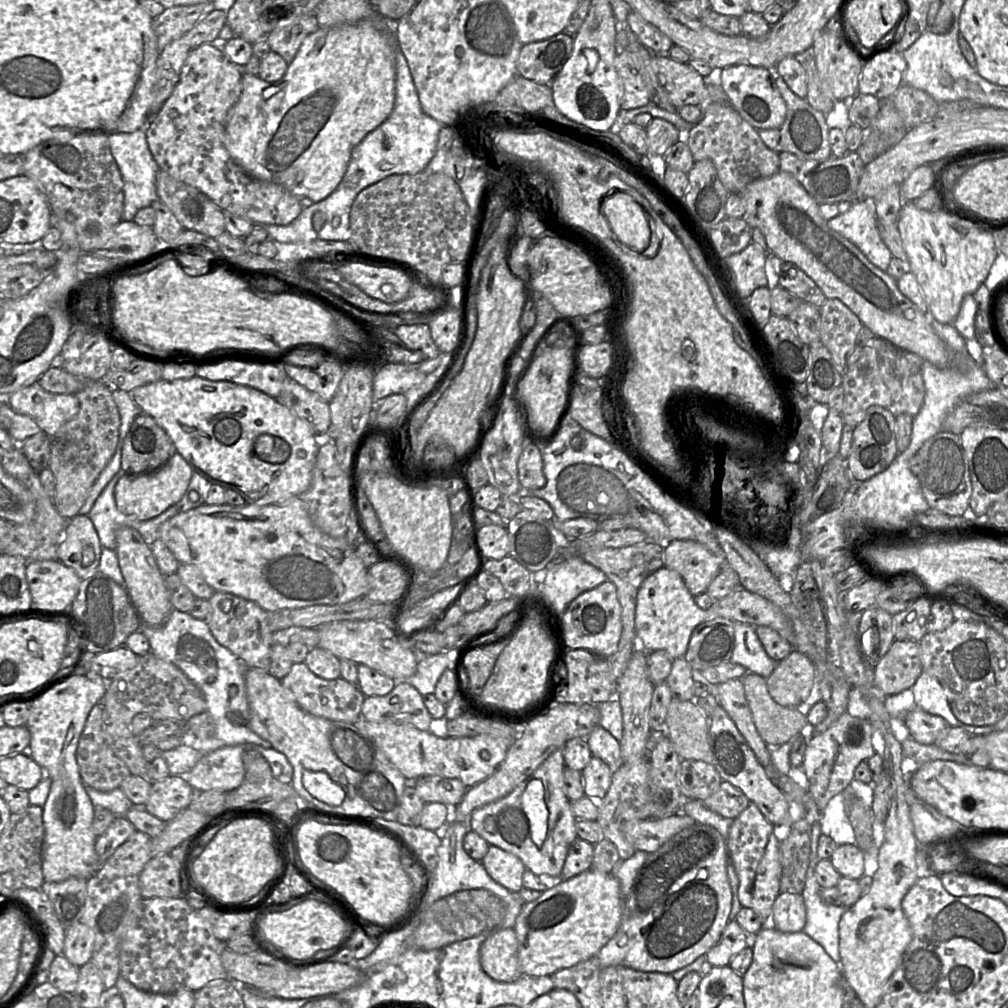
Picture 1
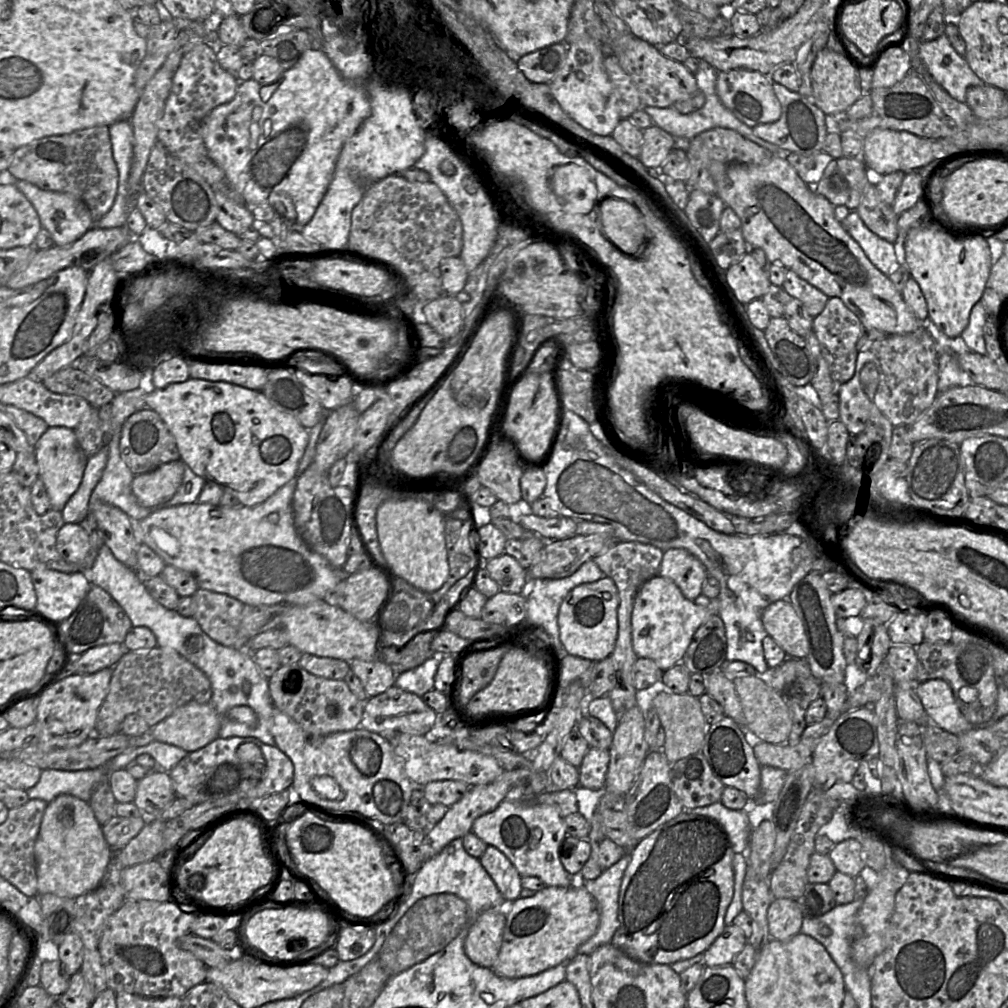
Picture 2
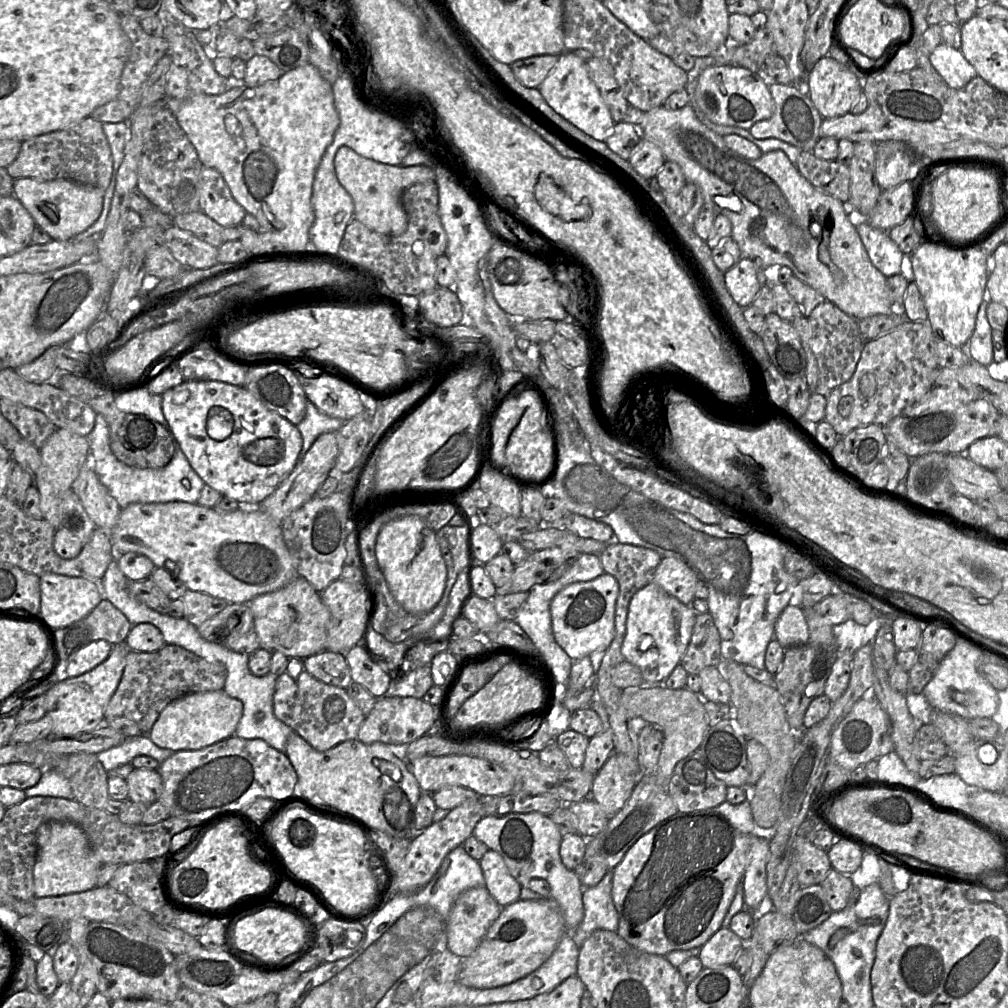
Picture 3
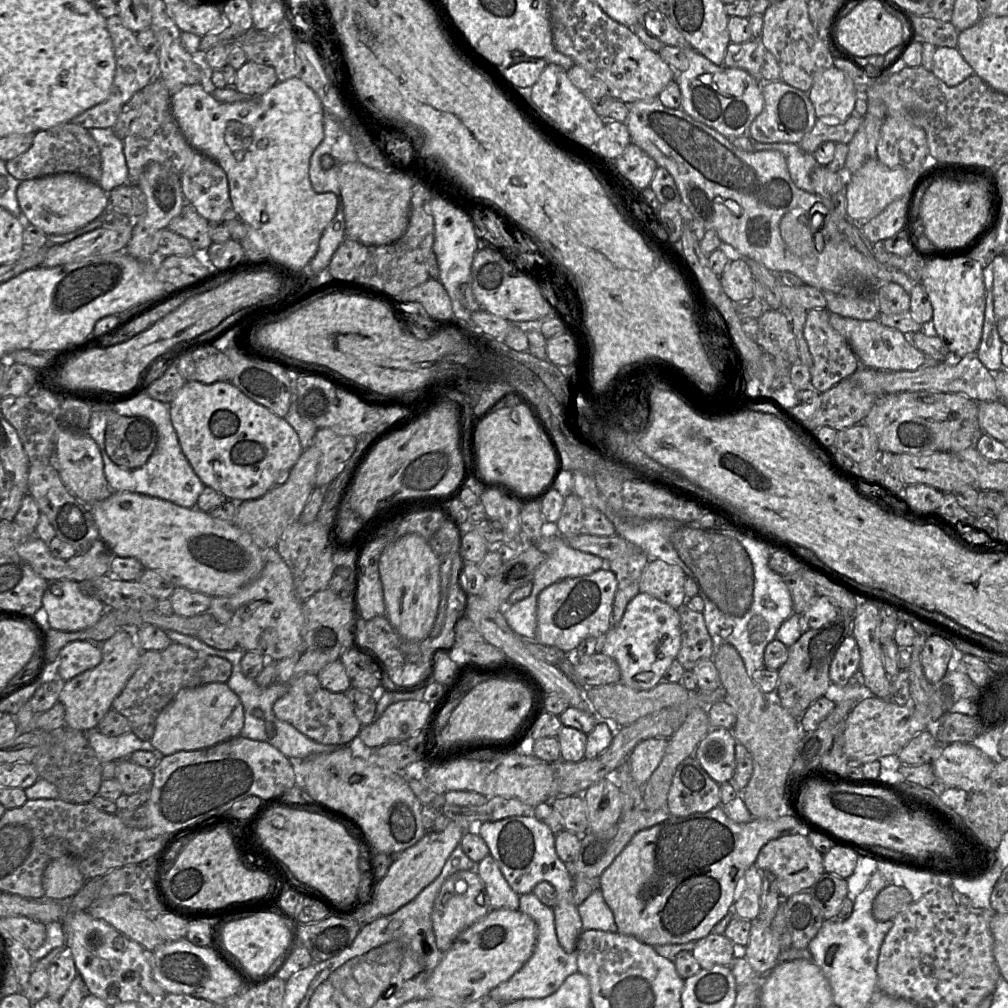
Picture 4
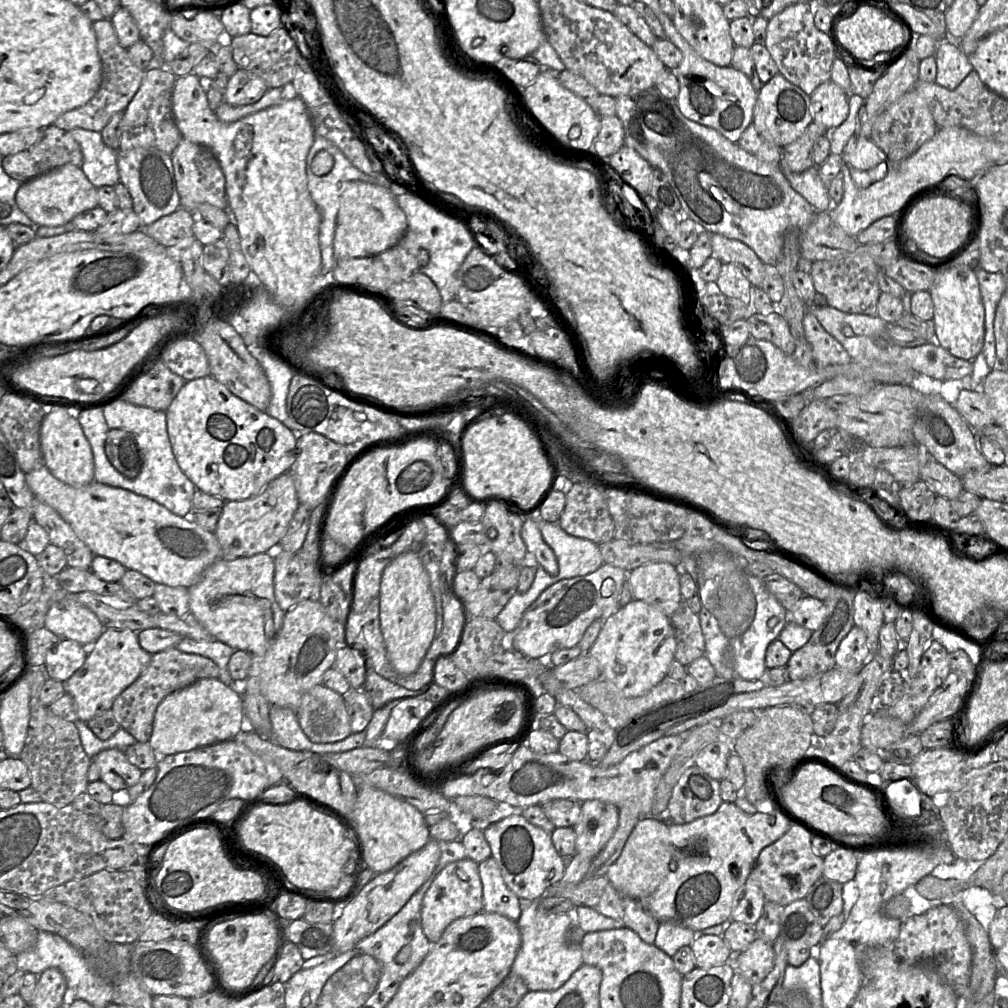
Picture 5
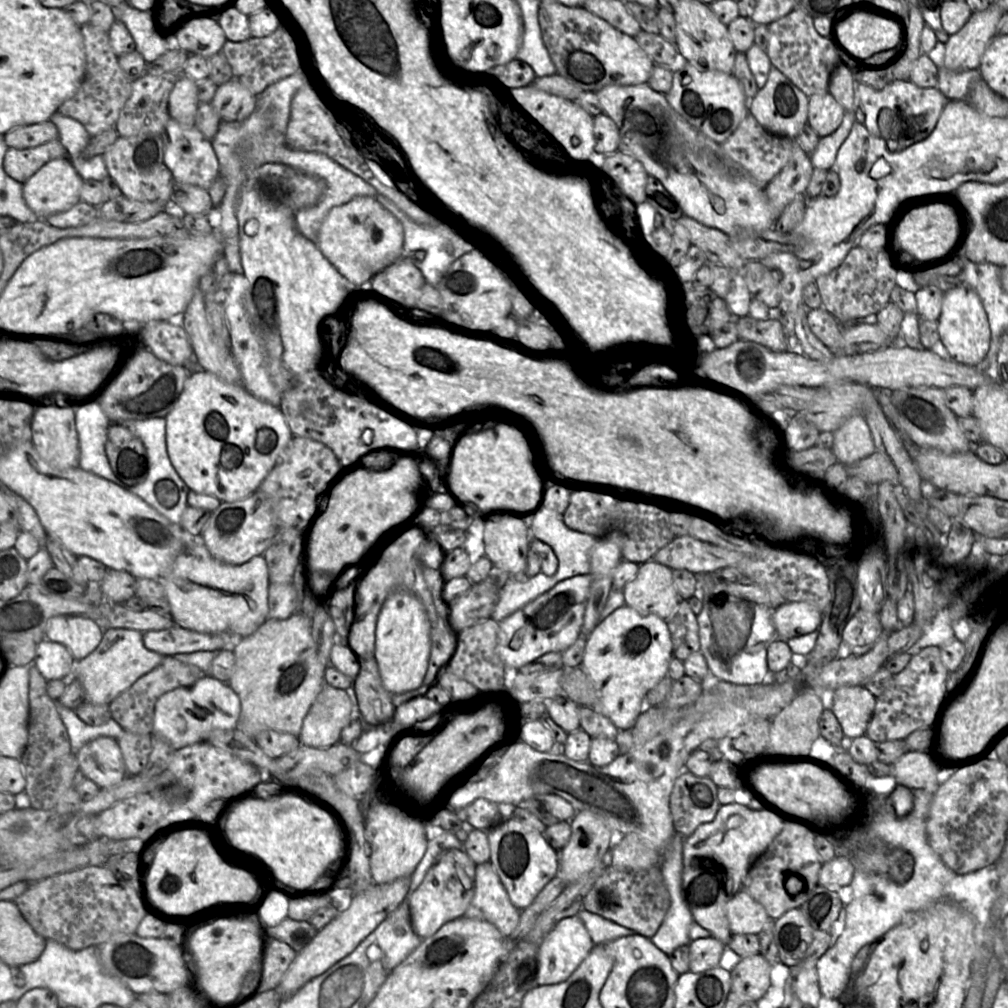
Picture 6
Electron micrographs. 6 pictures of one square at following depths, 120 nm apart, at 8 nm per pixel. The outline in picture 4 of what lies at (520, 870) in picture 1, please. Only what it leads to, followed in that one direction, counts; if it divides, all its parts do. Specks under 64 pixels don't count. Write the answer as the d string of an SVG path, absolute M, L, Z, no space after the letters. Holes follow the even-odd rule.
M490 854L476 864L475 871L489 896L491 910L519 910L520 895L508 884L497 862Z

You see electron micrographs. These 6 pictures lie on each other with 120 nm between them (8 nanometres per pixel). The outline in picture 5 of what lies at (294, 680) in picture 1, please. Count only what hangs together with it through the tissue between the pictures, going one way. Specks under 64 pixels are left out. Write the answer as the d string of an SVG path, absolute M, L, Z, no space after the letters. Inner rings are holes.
M321 683L303 695L296 715L300 728L314 743L334 743L352 734L344 697Z

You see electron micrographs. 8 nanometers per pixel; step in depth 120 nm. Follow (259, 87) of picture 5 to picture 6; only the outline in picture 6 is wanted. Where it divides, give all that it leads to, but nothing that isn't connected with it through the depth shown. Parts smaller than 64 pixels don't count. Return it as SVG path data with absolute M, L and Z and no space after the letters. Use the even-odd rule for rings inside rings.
M232 77L219 86L210 102L223 122L242 122L256 109L257 96Z

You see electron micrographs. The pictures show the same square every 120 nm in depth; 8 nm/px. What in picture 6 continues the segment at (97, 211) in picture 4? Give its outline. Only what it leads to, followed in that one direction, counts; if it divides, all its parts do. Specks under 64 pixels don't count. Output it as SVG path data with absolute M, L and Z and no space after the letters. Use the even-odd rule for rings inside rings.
M55 159L23 184L23 199L39 219L45 219L80 202L82 184L82 177L69 159Z

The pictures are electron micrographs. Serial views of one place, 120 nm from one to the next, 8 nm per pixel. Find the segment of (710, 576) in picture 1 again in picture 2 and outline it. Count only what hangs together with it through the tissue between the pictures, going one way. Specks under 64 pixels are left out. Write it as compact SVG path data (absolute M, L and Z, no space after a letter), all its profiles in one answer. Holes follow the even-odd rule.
M673 548L663 553L660 576L672 580L688 600L694 601L702 594L702 586L708 577L705 566L683 548Z

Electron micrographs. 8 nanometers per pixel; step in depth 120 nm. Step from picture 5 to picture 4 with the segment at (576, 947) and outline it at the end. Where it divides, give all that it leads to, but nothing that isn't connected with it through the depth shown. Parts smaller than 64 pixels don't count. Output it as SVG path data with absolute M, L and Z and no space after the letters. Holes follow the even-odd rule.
M600 888L595 889L578 906L578 911L583 923L583 930L618 931L613 912L606 903ZM530 892L520 895L519 910L535 921L538 935L533 954L525 965L510 979L488 993L487 997L504 1003L528 998L545 998L556 992L568 976L578 971L576 953L565 952L559 944L553 908L542 903Z

